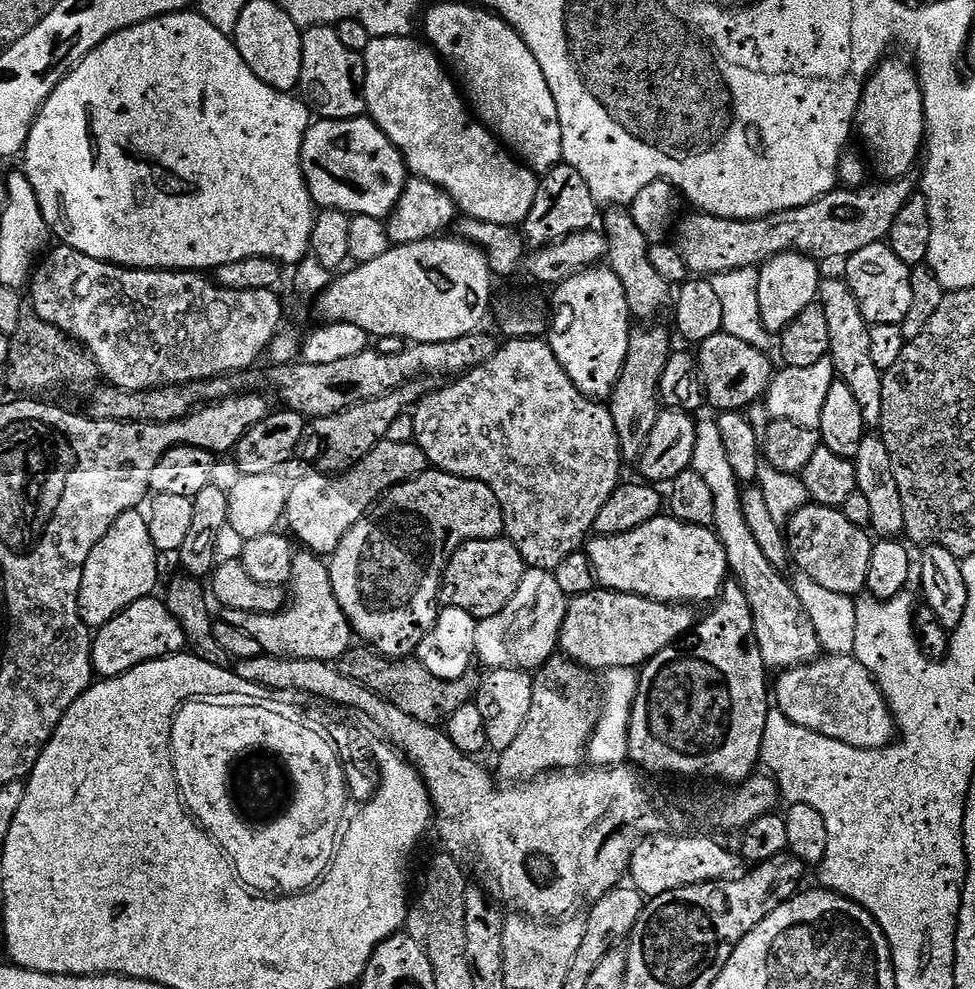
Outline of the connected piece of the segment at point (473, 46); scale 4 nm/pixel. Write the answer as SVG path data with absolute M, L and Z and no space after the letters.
M436 4L432 9L429 7L422 16L422 32L424 28L428 35L427 43L435 48L462 85L480 123L495 133L533 172L548 172L563 161L564 155L562 122L558 122L558 106L554 106L554 94L550 94L546 74L542 74L542 66L538 66L538 58L534 58L530 46L522 42L518 33L501 16L472 4Z

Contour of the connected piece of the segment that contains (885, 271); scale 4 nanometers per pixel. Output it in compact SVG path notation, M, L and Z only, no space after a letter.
M887 242L871 244L858 250L858 254L847 257L843 261L843 279L848 281L850 290L854 290L854 298L858 298L858 306L862 310L862 318L866 318L869 326L874 324L903 325L910 302L914 302L914 290L910 290L912 268Z

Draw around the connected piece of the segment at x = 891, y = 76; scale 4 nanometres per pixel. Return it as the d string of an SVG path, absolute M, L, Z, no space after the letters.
M885 58L880 61L875 72L868 77L868 85L860 99L860 109L856 112L855 127L858 136L868 147L867 155L872 155L871 163L877 177L884 180L899 180L907 177L912 167L917 167L926 144L924 126L924 95L920 89L917 69L904 60Z

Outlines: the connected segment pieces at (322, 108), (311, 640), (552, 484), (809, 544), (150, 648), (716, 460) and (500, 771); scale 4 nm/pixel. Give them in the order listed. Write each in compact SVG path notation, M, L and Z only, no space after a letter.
M319 24L303 29L302 78L299 95L317 117L326 120L353 120L368 111L364 83L366 66L361 53L349 50L339 40L335 27Z
M315 554L297 555L292 563L290 603L284 611L272 614L225 611L222 618L230 622L230 626L246 630L246 634L258 642L261 653L269 656L337 662L354 646L350 622L338 606L338 598L334 598L327 563Z
M509 339L504 343L497 347L494 358L490 358L490 362L478 366L472 372L465 372L463 376L445 383L448 384L445 388L437 387L420 399L419 404L415 405L414 411L411 413L412 425L416 431L414 442L426 454L429 465L433 469L477 480L490 486L490 490L494 490L494 498L498 498L498 502L502 506L504 536L516 547L518 554L522 554L525 565L528 568L555 573L556 567L562 562L562 558L566 558L566 554L581 551L582 541L596 527L598 510L602 510L602 506L606 506L606 498L610 498L610 494L614 494L617 484L621 483L622 461L620 459L618 430L614 430L614 418L607 403L592 400L586 394L582 394L578 390L578 386L574 386L574 382L570 380L570 374L566 374L566 370L562 370L562 366L558 362L554 350L548 345L547 339Z
M808 503L788 519L786 539L791 563L797 564L799 571L818 586L853 598L867 589L874 540L865 529L854 526L841 509Z
M155 595L142 598L126 610L122 610L110 622L95 629L92 638L92 671L97 677L121 676L134 666L157 660L163 656L175 656L185 651L186 645L178 621L165 601Z
M716 418L696 420L691 471L702 474L714 493L712 528L726 550L731 575L739 581L742 590L746 590L746 599L750 601L750 610L754 614L754 634L762 650L765 668L783 670L817 659L822 652L820 639L814 630L814 622L810 622L810 614L806 614L806 606L802 606L795 587L789 581L788 584L784 581L785 573L775 568L766 554L762 554L762 546L758 546L750 526L746 526L746 514L742 514L740 501L742 485L726 458L726 445L722 442L722 430L718 430Z
M556 654L545 662L544 666L535 673L532 689L534 698L530 698L530 718L526 718L526 726L522 726L522 734L510 742L504 752L499 753L494 772L504 782L527 782L543 776L546 772L557 770L576 770L585 763L588 754L588 743L596 732L596 724L600 720L602 707L602 692L591 680L589 669L581 667L574 660L569 660L563 654Z

